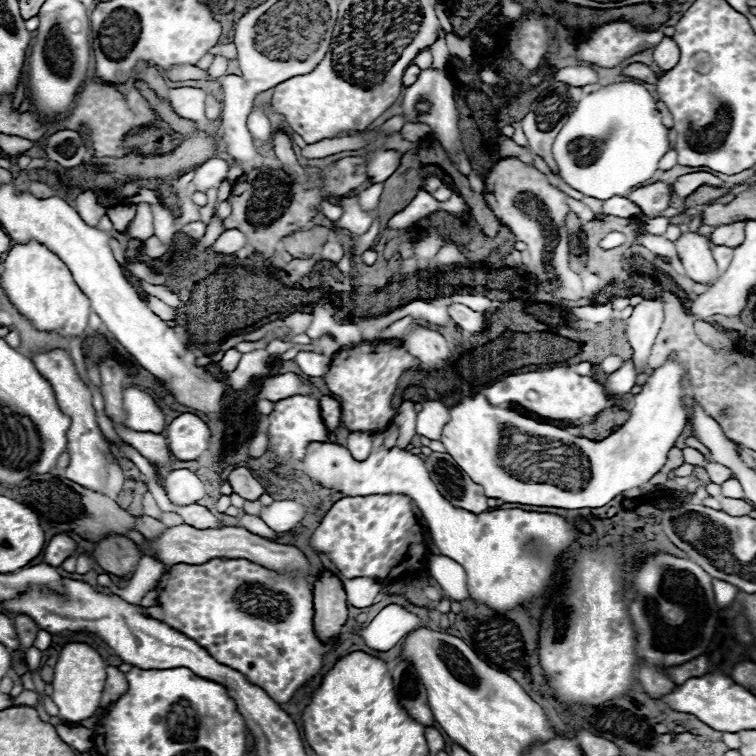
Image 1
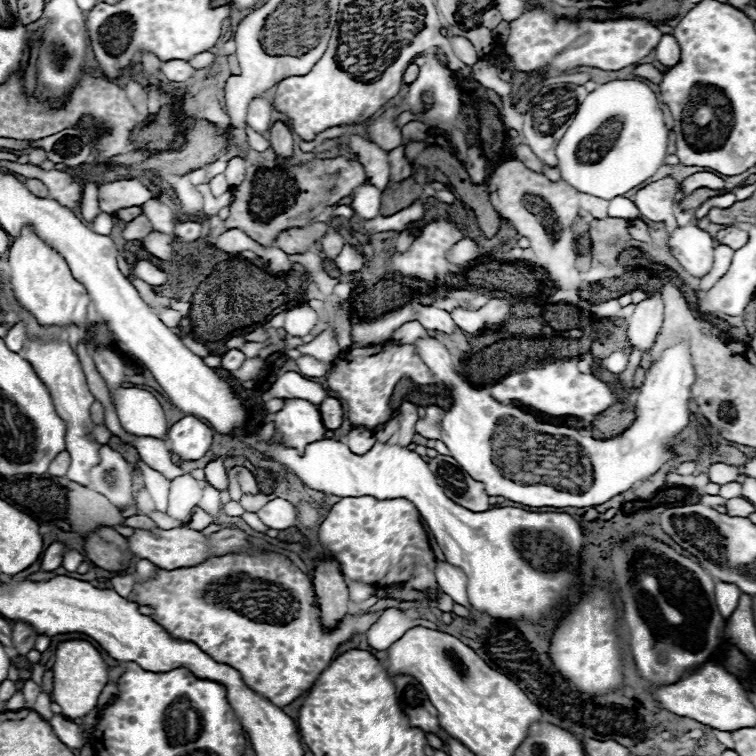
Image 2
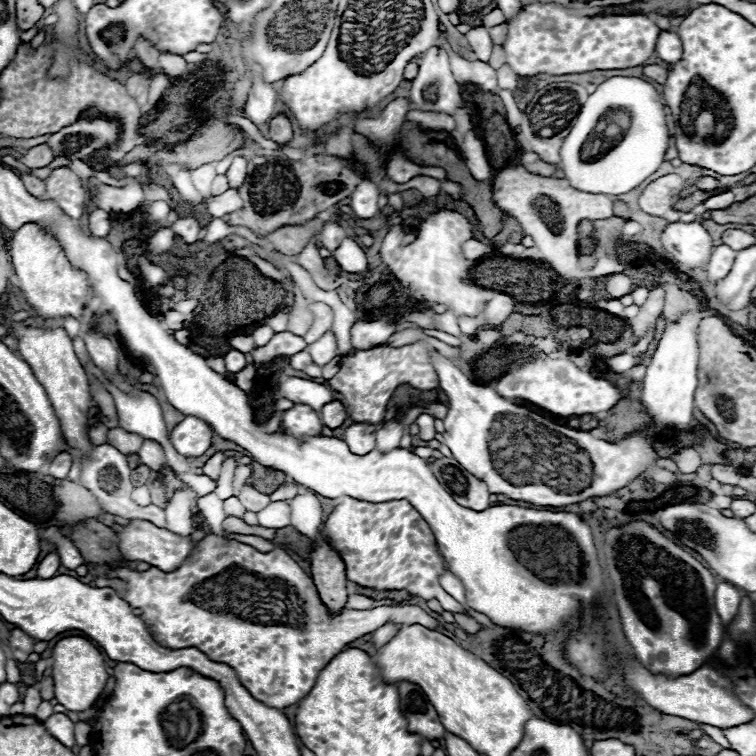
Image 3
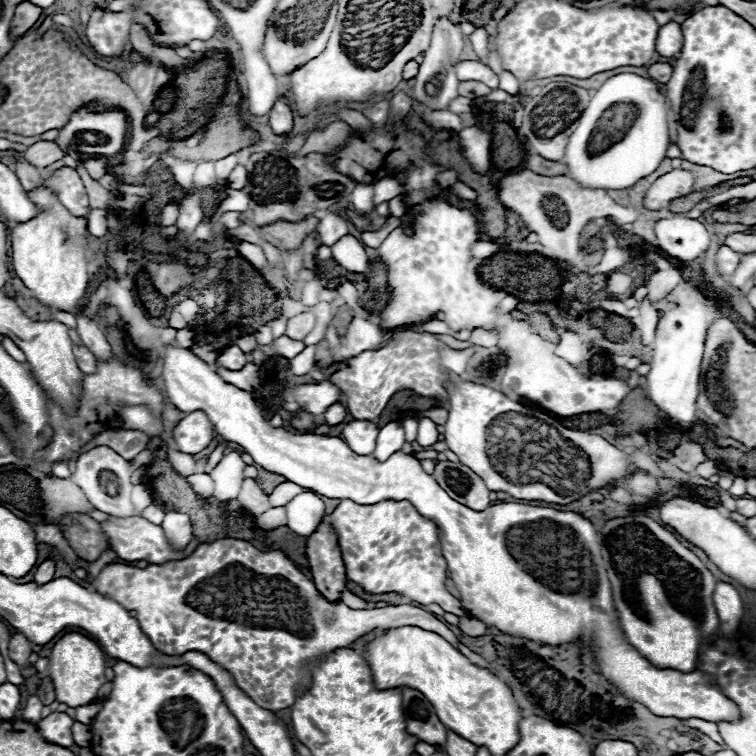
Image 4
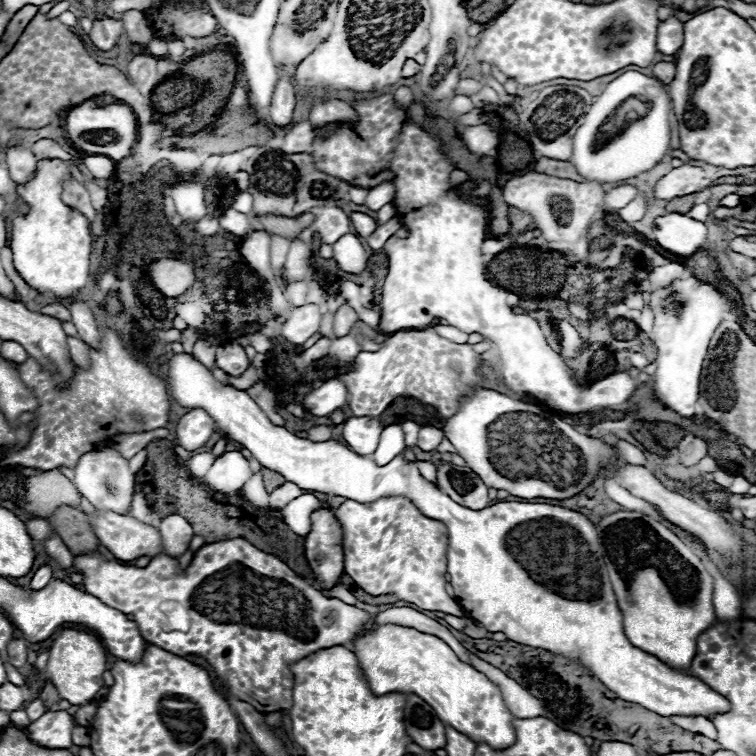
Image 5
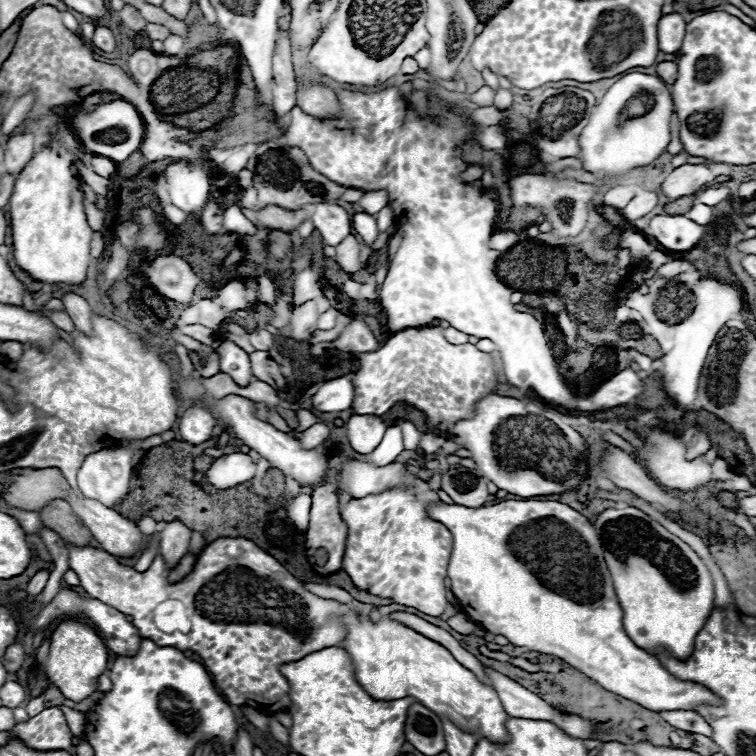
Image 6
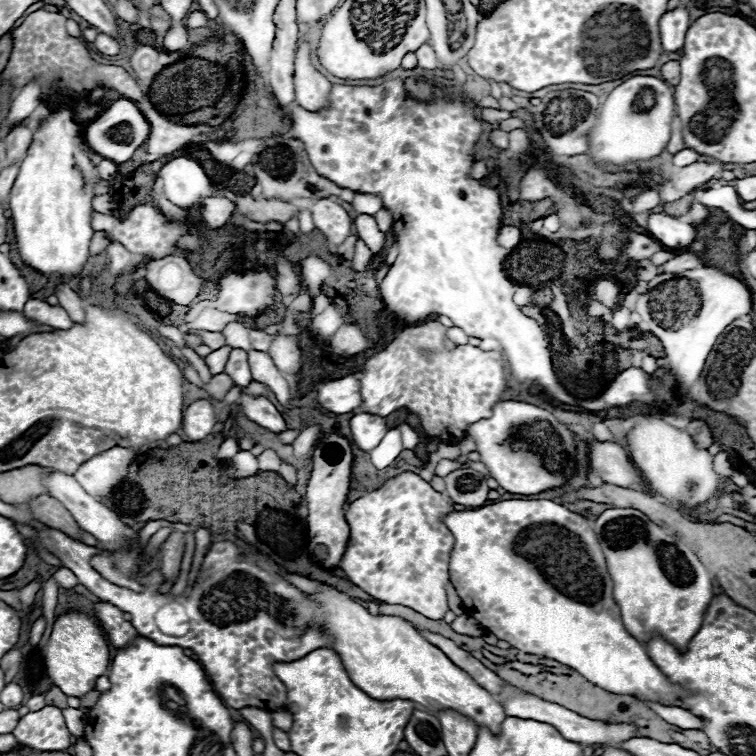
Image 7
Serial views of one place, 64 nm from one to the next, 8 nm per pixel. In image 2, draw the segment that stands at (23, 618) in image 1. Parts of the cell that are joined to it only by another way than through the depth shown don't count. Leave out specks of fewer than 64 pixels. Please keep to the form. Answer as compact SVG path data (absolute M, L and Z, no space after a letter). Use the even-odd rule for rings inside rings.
M16 622L14 624L14 630L12 630L12 642L14 642L14 648L20 656L26 656L32 648L34 648L34 642L36 642L36 630L26 624L26 622Z

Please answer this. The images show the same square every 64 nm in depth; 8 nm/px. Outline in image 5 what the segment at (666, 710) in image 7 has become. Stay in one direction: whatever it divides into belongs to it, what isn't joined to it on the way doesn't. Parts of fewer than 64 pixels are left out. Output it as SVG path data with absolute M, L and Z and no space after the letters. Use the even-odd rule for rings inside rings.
M676 716L676 718L672 718L672 722L676 722L684 730L692 730L696 734L704 734L704 736L708 736L712 740L718 738L716 728L714 728L714 724L708 718L700 718L700 716Z

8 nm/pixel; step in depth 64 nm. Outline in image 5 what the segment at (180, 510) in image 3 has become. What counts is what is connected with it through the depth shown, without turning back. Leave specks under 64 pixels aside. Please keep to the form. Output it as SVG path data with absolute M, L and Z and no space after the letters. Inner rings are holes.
M180 514L166 516L160 524L160 534L162 534L162 542L164 542L164 552L172 558L178 558L180 554L184 554L194 536L192 526Z

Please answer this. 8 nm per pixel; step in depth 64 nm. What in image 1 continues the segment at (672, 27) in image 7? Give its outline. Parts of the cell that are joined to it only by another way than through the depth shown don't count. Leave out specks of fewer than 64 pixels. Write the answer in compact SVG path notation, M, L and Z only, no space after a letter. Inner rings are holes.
M664 38L656 48L654 48L654 62L666 72L676 66L680 58L680 50L672 38Z

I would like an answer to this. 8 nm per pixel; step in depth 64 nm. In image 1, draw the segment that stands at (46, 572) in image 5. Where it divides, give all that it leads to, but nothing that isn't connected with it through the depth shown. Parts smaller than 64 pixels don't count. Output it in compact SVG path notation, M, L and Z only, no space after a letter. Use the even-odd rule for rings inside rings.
M56 534L44 550L44 562L50 566L60 566L72 554L76 554L76 542L68 534Z

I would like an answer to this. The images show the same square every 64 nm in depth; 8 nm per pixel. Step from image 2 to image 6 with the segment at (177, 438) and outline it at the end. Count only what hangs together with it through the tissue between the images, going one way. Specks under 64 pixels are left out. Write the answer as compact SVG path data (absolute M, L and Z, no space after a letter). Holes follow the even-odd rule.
M192 406L180 418L180 428L178 428L180 440L198 446L212 436L214 426L216 426L216 418L212 418L212 414L204 410L204 406Z

